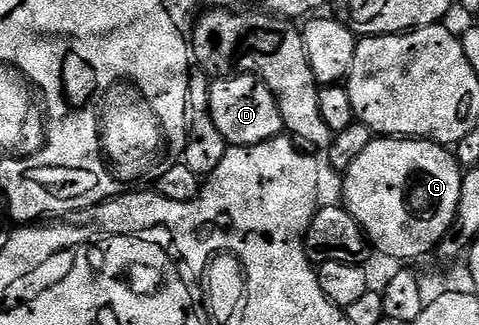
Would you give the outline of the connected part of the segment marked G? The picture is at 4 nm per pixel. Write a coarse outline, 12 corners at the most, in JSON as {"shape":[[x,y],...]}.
{"shape":[[377,136],[344,171],[372,249],[421,258],[459,208],[446,147]]}

